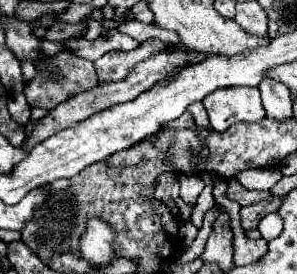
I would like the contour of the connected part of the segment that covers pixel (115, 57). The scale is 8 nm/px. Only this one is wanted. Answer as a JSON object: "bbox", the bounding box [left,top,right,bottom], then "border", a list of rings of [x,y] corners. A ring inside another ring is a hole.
{"bbox":[95,39,163,83],"border":[[[151,39],[143,45],[139,45],[135,51],[109,51],[109,53],[105,53],[101,59],[95,61],[95,69],[99,73],[99,83],[123,81],[137,63],[159,53],[161,49],[163,49],[163,43],[157,39]]]}

